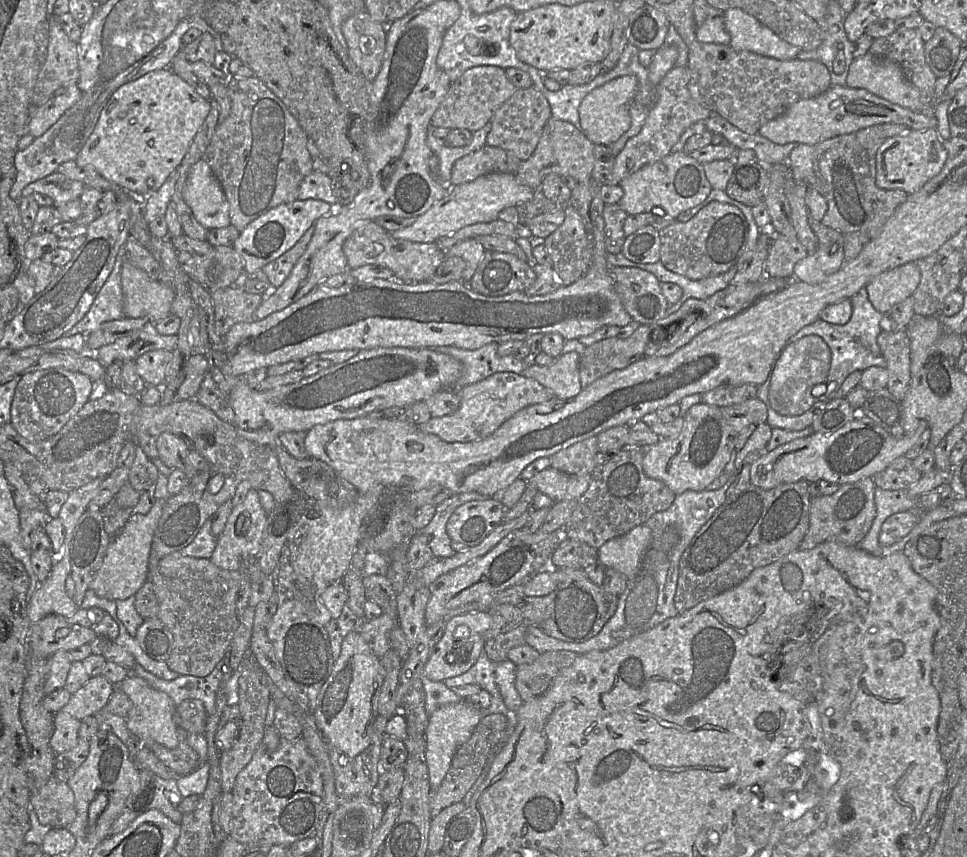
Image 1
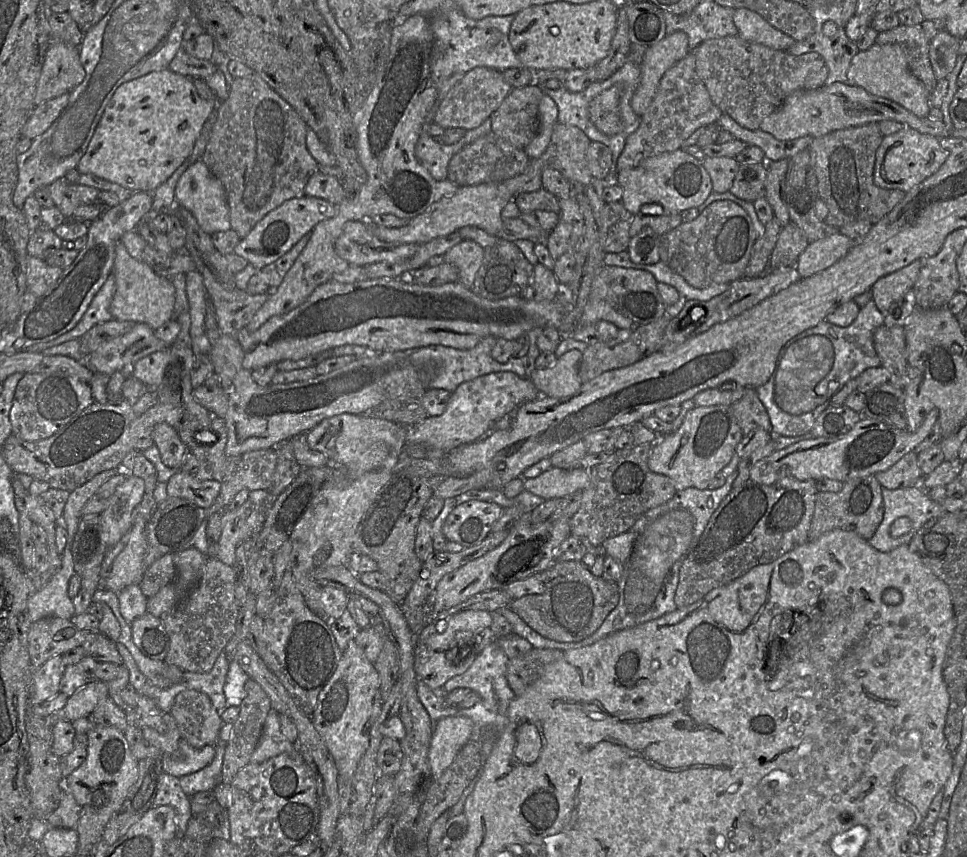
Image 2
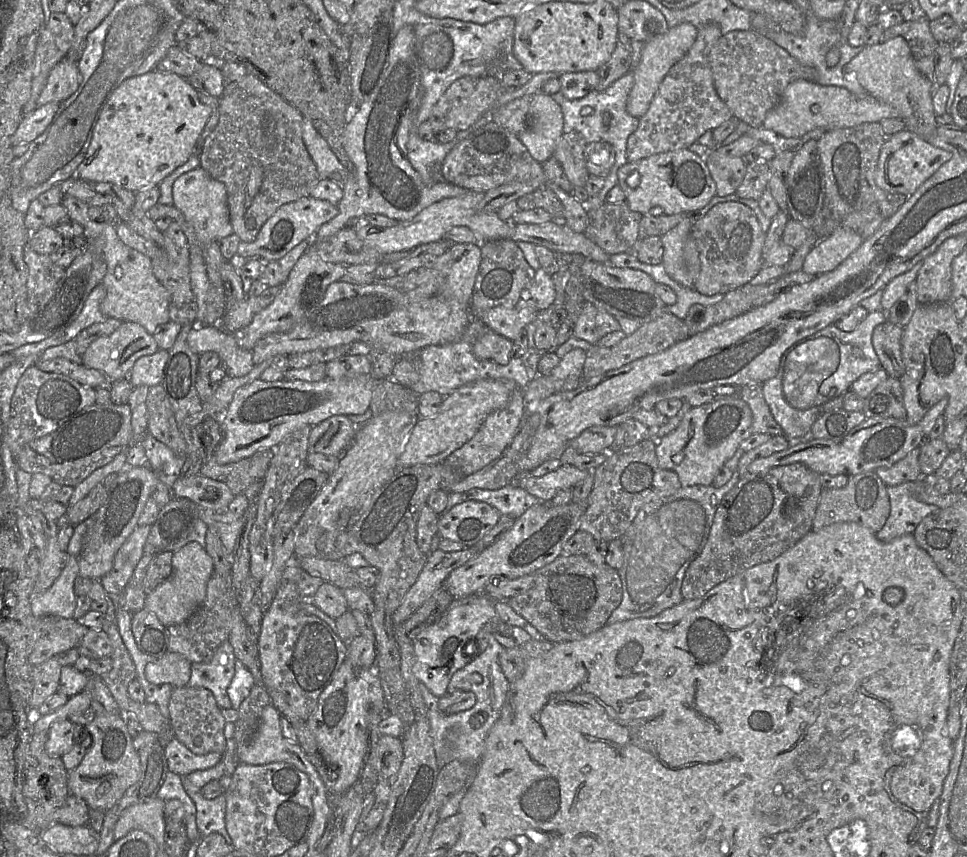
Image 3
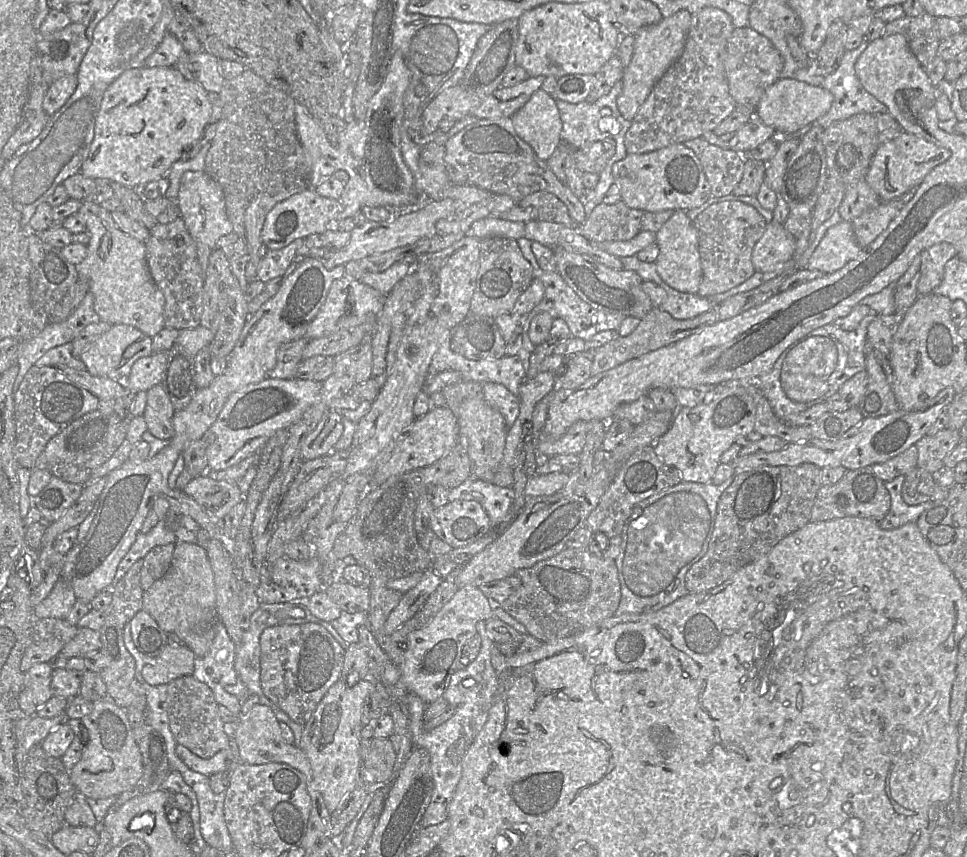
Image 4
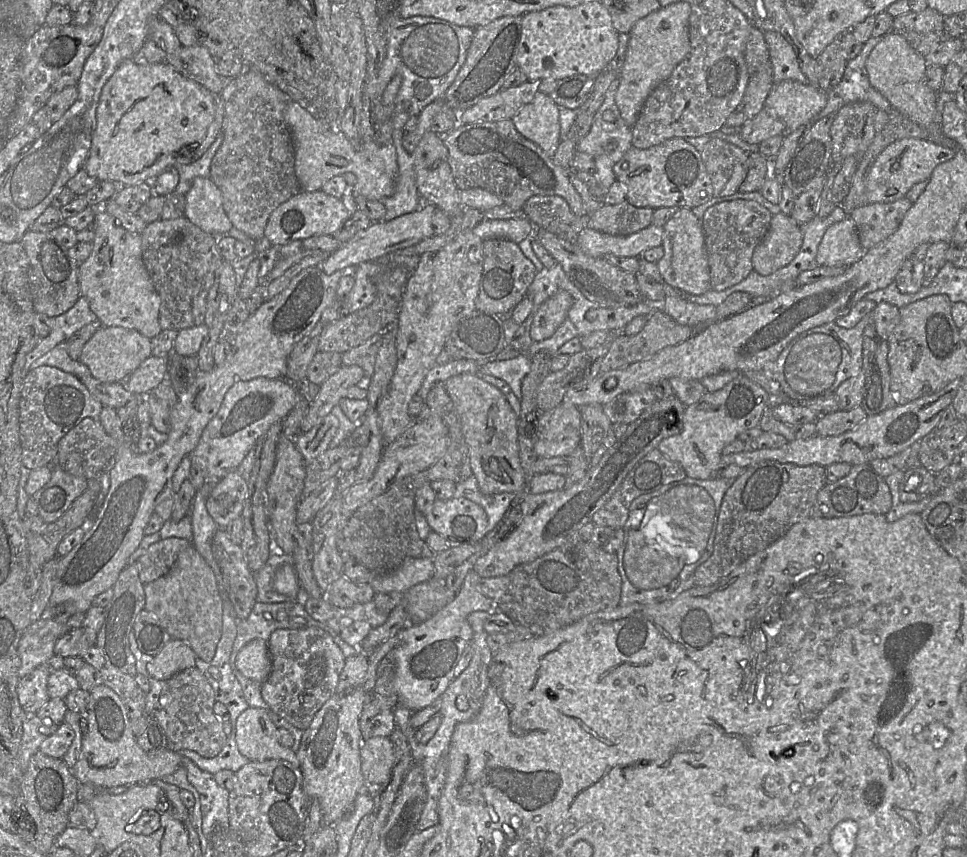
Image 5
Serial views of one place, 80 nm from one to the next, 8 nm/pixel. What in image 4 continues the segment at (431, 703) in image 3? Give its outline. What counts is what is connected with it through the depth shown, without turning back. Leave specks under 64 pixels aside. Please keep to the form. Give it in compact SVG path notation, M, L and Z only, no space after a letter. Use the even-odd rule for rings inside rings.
M487 621L477 623L477 633L481 638L481 648L478 656L467 667L454 672L443 698L454 709L454 715L440 726L428 730L423 719L427 704L417 695L409 693L403 704L409 717L409 728L414 747L424 748L430 756L430 766L434 781L432 797L421 821L420 828L437 825L448 819L448 805L455 793L462 774L462 760L478 733L487 722L488 714L498 689L498 673L491 662L491 650L494 641L486 629ZM465 678L474 678L477 684L470 688L462 686Z

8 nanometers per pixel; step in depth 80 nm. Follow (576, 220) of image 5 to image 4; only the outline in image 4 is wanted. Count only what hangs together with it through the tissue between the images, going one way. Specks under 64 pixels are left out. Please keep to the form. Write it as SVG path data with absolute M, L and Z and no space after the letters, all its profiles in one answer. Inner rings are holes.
M537 191L527 195L518 202L522 207L532 207L537 210L537 220L575 226L567 206L554 194L546 191Z

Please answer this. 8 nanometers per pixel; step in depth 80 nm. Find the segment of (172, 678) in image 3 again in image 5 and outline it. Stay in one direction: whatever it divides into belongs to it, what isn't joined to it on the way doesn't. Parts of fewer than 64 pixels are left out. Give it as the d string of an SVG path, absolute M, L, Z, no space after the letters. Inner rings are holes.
M171 638L153 658L154 662L146 666L148 676L167 681L176 673L194 667L197 656L184 641Z

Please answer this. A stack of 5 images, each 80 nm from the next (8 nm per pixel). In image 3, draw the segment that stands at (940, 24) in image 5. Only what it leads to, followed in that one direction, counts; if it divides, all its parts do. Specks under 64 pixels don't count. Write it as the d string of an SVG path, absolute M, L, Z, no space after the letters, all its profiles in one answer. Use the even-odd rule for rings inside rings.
M927 18L903 21L883 31L879 43L903 37L910 48L916 68L934 85L934 53L938 42L933 37Z

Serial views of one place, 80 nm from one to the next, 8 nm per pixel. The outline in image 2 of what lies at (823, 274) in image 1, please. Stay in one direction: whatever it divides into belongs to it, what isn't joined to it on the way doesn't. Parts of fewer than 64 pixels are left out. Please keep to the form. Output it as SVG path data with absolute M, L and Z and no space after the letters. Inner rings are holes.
M840 232L811 242L798 257L796 269L802 279L811 277L845 257L852 247L852 241Z

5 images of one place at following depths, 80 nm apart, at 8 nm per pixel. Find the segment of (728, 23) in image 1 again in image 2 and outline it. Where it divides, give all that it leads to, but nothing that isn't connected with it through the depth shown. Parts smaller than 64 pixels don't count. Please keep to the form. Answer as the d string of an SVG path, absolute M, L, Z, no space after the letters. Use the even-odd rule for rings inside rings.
M735 9L733 21L738 36L745 41L780 51L787 51L795 43L793 38L773 28L759 14L751 10Z

